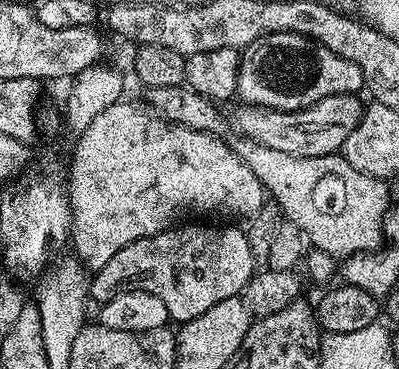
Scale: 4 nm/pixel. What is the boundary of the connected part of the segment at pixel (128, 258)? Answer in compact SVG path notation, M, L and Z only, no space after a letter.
M188 221L185 227L173 226L145 239L126 245L126 249L118 249L102 269L91 276L88 293L93 304L103 305L114 297L127 291L145 291L162 297L162 305L166 305L169 320L177 324L188 323L194 317L202 317L206 309L214 309L218 301L237 298L251 281L258 264L250 253L250 241L243 230L236 227L207 227L204 221Z

